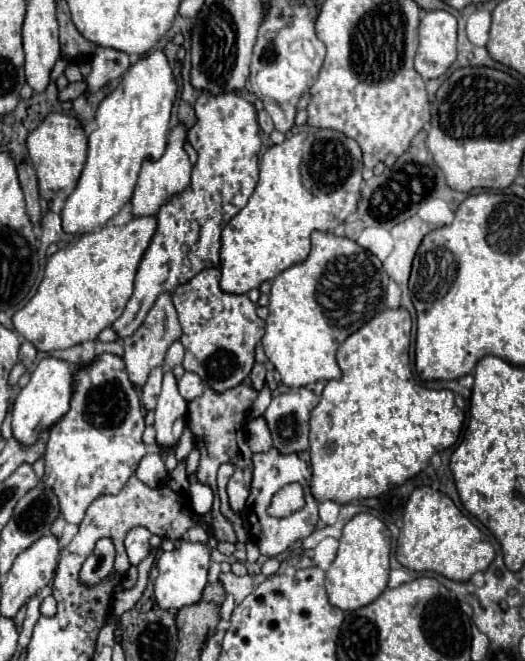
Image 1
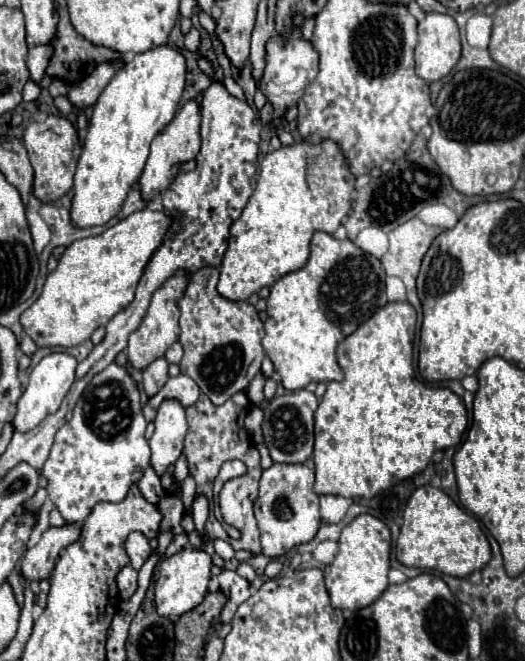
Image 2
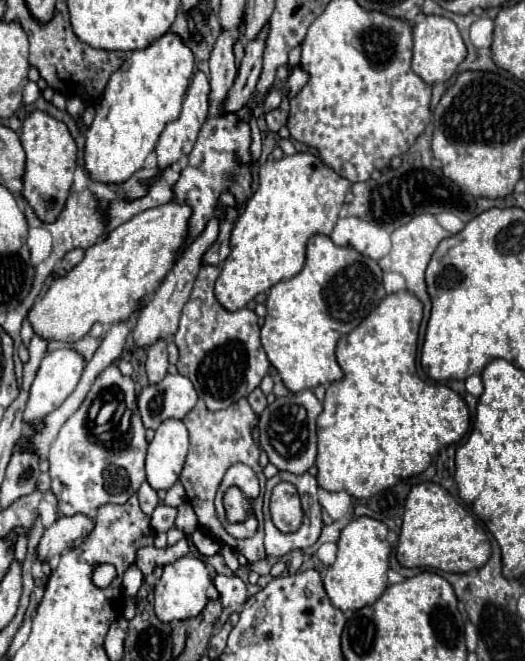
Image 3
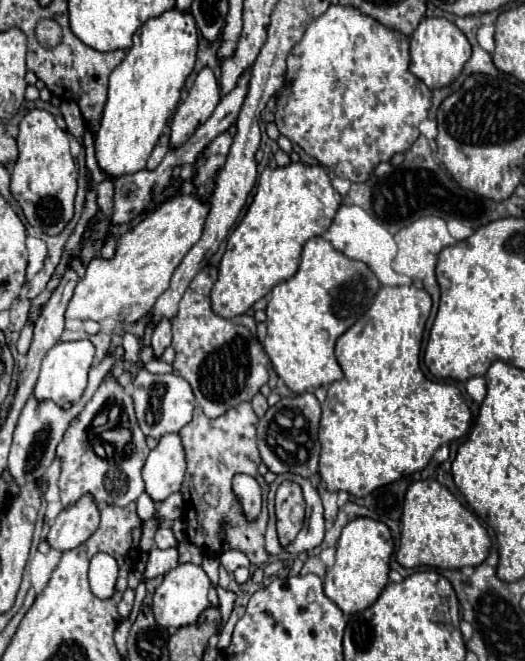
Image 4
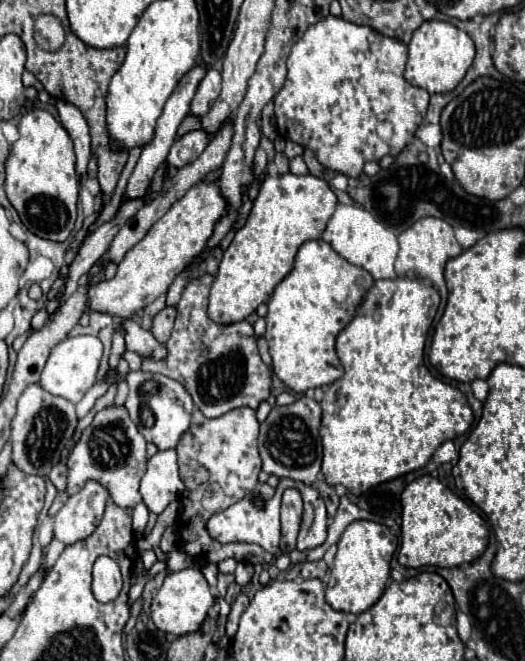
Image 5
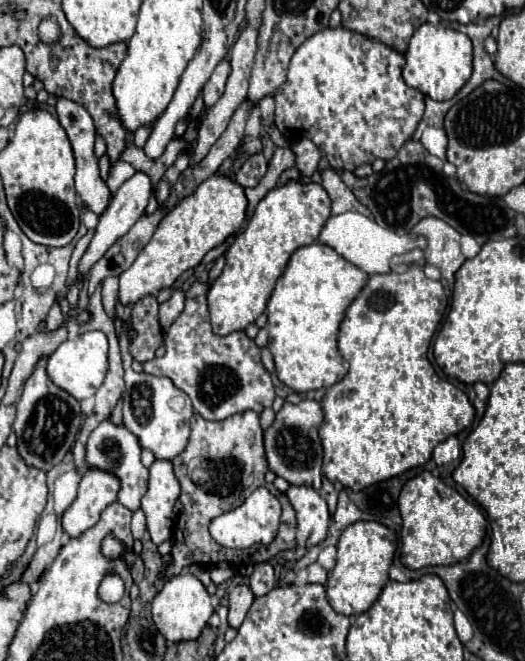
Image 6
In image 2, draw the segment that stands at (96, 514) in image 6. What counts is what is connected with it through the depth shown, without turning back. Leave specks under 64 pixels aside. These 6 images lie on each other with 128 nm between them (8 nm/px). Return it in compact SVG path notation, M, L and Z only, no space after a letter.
M64 524L60 528L48 528L42 534L42 540L30 548L22 560L20 572L26 580L42 580L48 578L54 570L54 564L60 552L80 538L80 528L74 524Z

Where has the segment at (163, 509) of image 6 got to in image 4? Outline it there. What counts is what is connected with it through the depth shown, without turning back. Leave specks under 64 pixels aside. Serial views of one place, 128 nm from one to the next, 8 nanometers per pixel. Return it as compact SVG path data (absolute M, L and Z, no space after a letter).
M166 434L148 454L142 468L146 492L154 502L164 502L172 492L178 492L184 480L186 462L178 434Z

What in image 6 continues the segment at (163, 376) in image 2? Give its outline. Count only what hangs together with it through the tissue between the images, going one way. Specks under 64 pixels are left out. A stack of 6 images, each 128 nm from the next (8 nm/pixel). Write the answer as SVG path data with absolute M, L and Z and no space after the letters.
M178 288L178 290L172 292L170 300L166 300L166 302L160 304L160 324L162 324L164 330L168 330L168 326L170 326L170 324L176 320L176 316L182 312L182 308L184 308L184 296L186 296L184 290Z

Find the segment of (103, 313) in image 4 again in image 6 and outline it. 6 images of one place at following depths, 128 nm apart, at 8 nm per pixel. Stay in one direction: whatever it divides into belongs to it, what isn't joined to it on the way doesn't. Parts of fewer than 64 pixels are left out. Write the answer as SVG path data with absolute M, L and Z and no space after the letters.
M214 174L204 180L192 196L178 202L158 224L152 240L138 254L134 264L120 274L118 298L122 304L134 304L144 296L158 296L158 292L170 288L186 270L196 268L206 252L226 242L228 236L238 234L246 222L248 198L244 186L236 180Z

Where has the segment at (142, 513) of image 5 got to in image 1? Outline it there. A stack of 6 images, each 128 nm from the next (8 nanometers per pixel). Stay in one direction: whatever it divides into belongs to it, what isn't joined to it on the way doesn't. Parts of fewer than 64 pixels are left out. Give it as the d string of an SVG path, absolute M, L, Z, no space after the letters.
M154 450L148 452L142 458L142 462L140 462L138 470L136 470L136 476L138 476L140 482L144 482L150 488L162 488L166 484L166 480L168 480L168 472L164 468L162 456L158 452L154 452Z

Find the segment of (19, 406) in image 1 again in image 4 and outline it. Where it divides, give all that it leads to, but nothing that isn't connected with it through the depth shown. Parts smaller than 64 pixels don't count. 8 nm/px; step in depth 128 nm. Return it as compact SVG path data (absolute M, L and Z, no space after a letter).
M74 340L74 342L58 342L54 348L50 348L50 352L44 356L42 360L42 368L40 368L40 376L34 388L34 394L38 400L54 400L56 404L72 404L76 402L88 382L88 372L92 368L92 360L94 360L94 344L90 340Z

